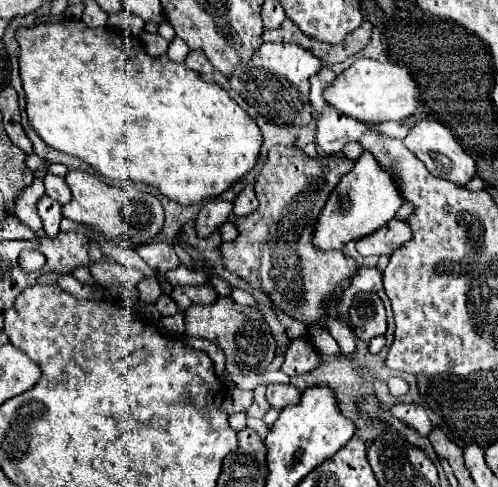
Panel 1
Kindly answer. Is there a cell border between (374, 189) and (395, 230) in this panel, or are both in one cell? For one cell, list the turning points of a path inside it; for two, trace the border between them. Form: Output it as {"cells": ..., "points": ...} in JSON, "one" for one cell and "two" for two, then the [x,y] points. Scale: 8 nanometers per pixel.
{"cells":"two","points":[[357,241],[365,236],[373,235],[373,232],[382,228],[382,225],[389,223],[389,220],[395,217]]}

